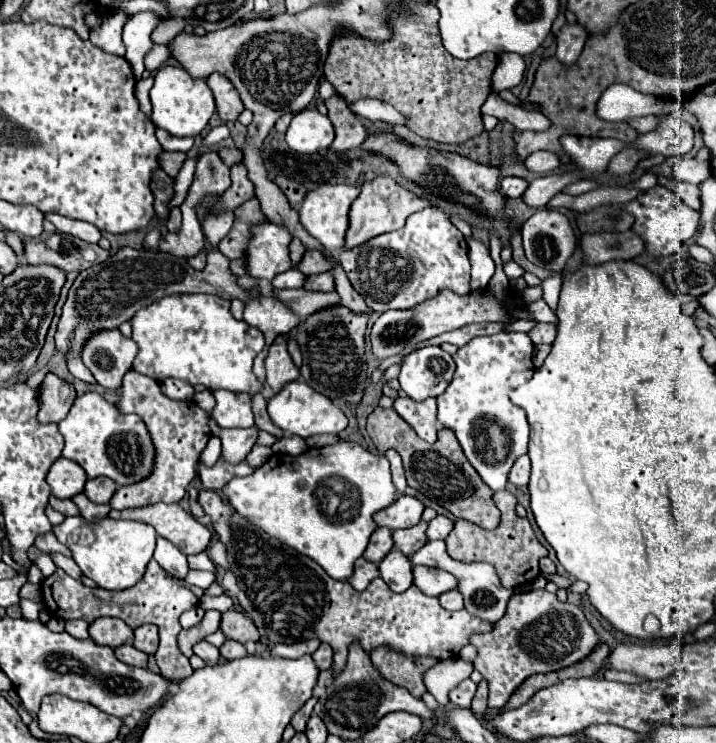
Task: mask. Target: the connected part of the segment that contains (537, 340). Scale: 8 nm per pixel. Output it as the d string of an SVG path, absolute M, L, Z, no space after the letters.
M537 324L531 332L529 332L529 338L535 346L539 344L551 344L555 340L555 324Z

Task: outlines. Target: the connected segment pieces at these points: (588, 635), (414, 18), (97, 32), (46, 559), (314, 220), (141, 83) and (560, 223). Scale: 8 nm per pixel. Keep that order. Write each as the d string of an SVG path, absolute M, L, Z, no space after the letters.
M547 590L513 594L505 616L493 624L493 630L469 638L469 644L477 648L473 666L489 680L489 710L501 710L513 690L531 674L571 666L585 658L597 642L601 640L585 620L583 610L569 602L559 602L557 596Z
M427 2L413 6L413 14L409 18L397 18L393 22L393 38L385 44L377 46L363 38L355 40L355 34L341 32L331 44L325 62L325 78L335 86L335 90L347 102L359 98L377 98L381 102L391 104L395 110L399 110L405 116L407 128L419 134L421 138L447 142L447 144L461 144L465 140L471 140L483 132L481 106L485 98L491 94L491 76L497 66L497 56L481 54L477 58L471 58L471 62L469 60L461 62L449 56L447 50L441 46L441 34L437 22L439 22L439 10L435 4Z
M117 11L114 14L105 14L103 22L91 30L89 40L93 44L97 44L99 48L103 48L105 52L113 52L123 56L125 54L125 46L121 40L121 28L127 20L127 14Z
M42 554L38 558L36 558L34 562L36 562L37 566L41 570L44 577L49 576L56 569L56 566L53 563L53 560L50 554Z
M321 184L319 188L307 192L301 208L299 208L299 222L303 228L317 238L329 252L337 254L343 248L343 236L347 230L347 212L351 202L359 196L359 188L345 186L345 184Z
M151 76L137 80L137 86L135 86L135 96L137 96L137 100L141 104L141 110L145 114L151 114L151 102L149 102L149 90L151 90L151 86L153 86L153 78Z
M537 210L523 226L521 226L521 236L523 236L523 248L525 248L525 256L529 258L529 262L549 268L555 272L555 276L547 278L541 282L543 286L543 298L547 298L547 304L551 306L551 310L557 310L557 300L559 300L559 290L563 284L561 278L561 270L565 268L567 260L573 256L575 246L577 246L577 238L575 238L575 230L569 222L569 218L565 214L561 214L559 210Z

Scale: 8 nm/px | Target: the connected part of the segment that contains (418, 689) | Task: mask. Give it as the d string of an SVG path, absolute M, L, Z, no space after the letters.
M377 648L371 652L371 662L385 680L409 690L409 694L413 694L415 698L421 698L421 694L427 690L423 684L423 674L437 660L435 658L407 658L389 648Z

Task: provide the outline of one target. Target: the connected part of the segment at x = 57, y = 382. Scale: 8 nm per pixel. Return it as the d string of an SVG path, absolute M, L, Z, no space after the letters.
M47 374L39 386L39 412L37 420L41 424L59 424L71 410L75 400L75 390L55 374Z

